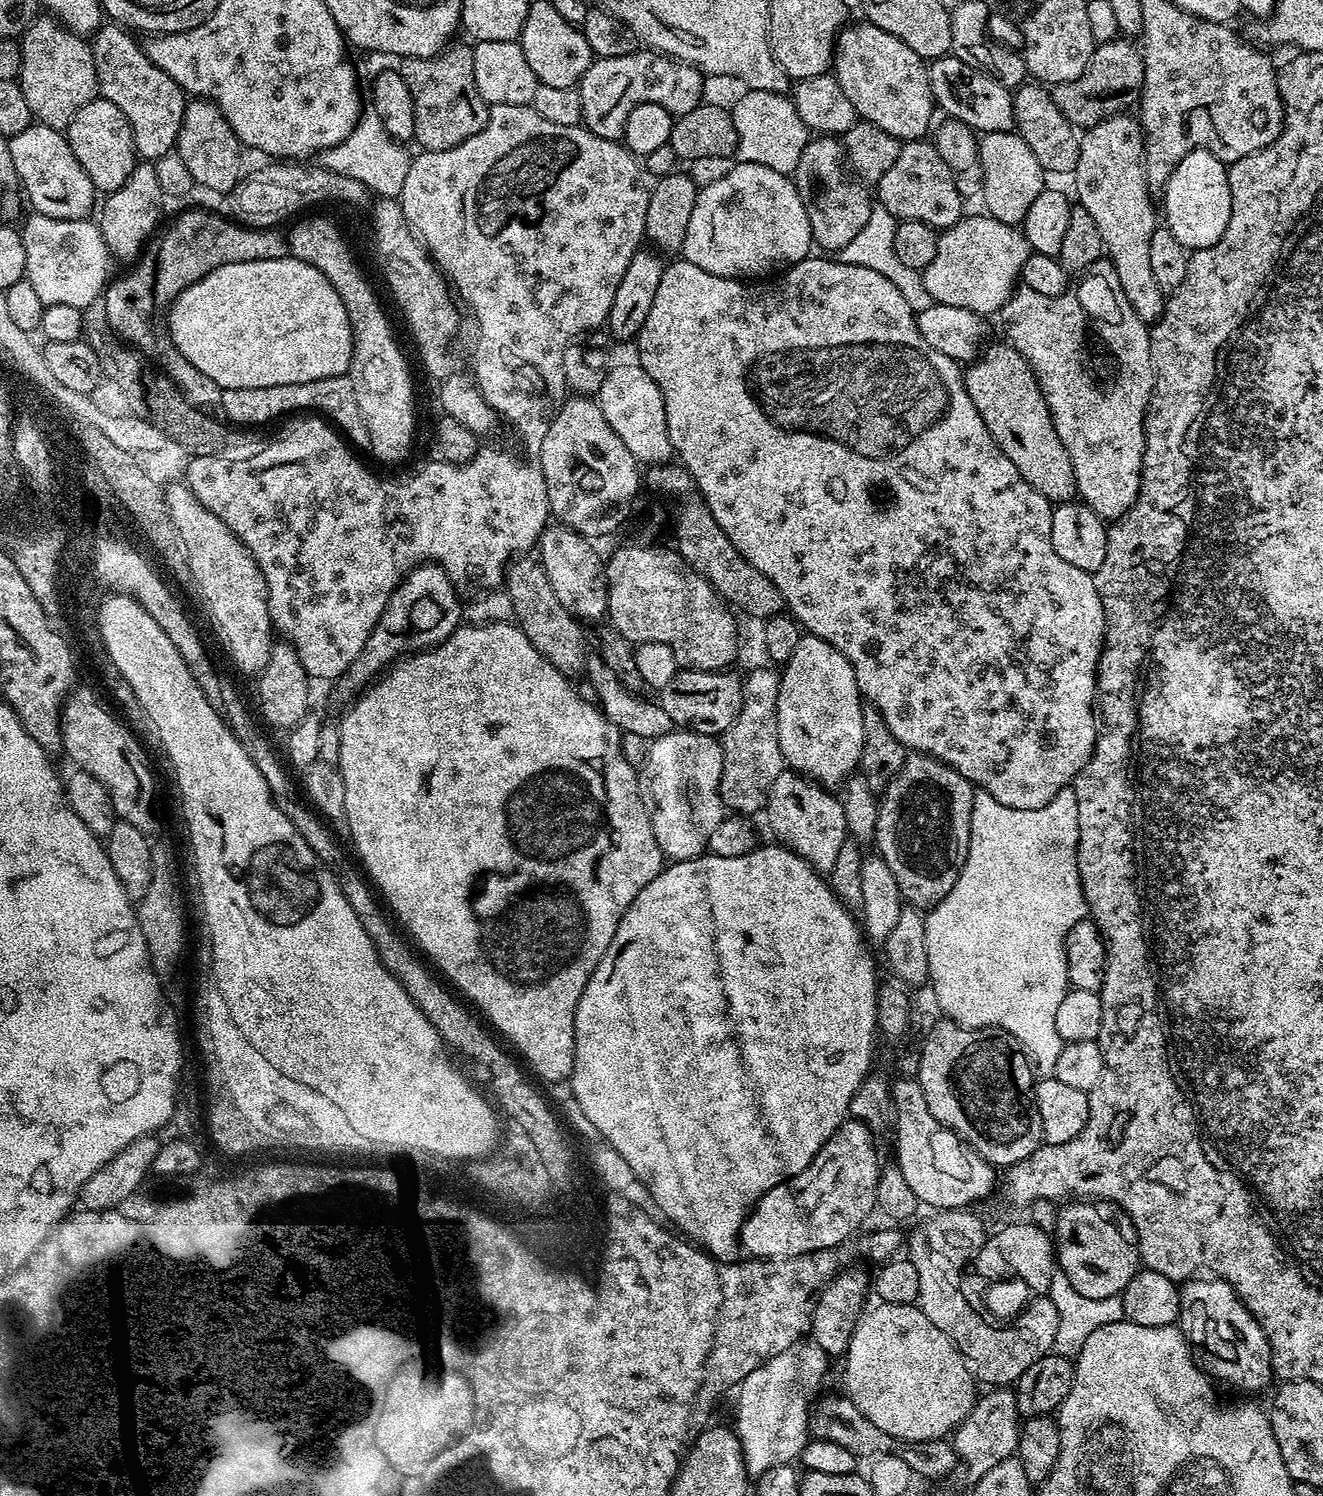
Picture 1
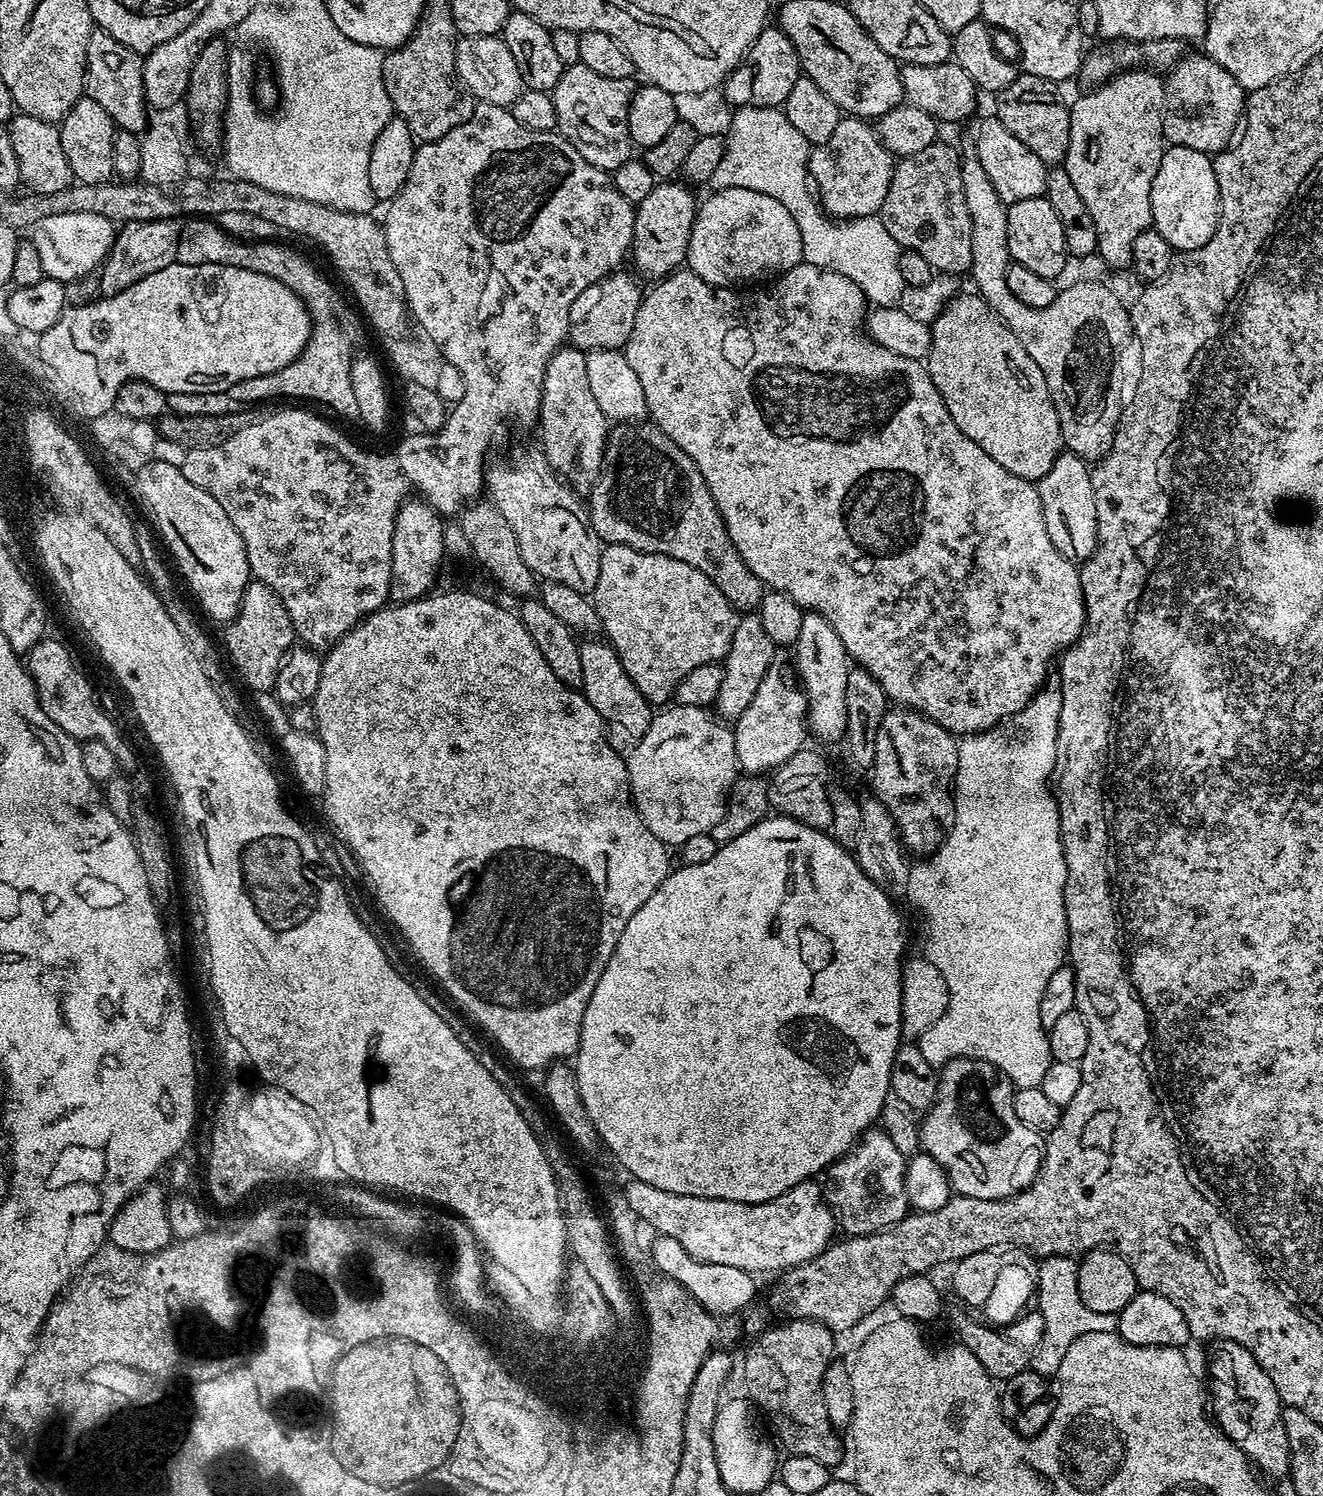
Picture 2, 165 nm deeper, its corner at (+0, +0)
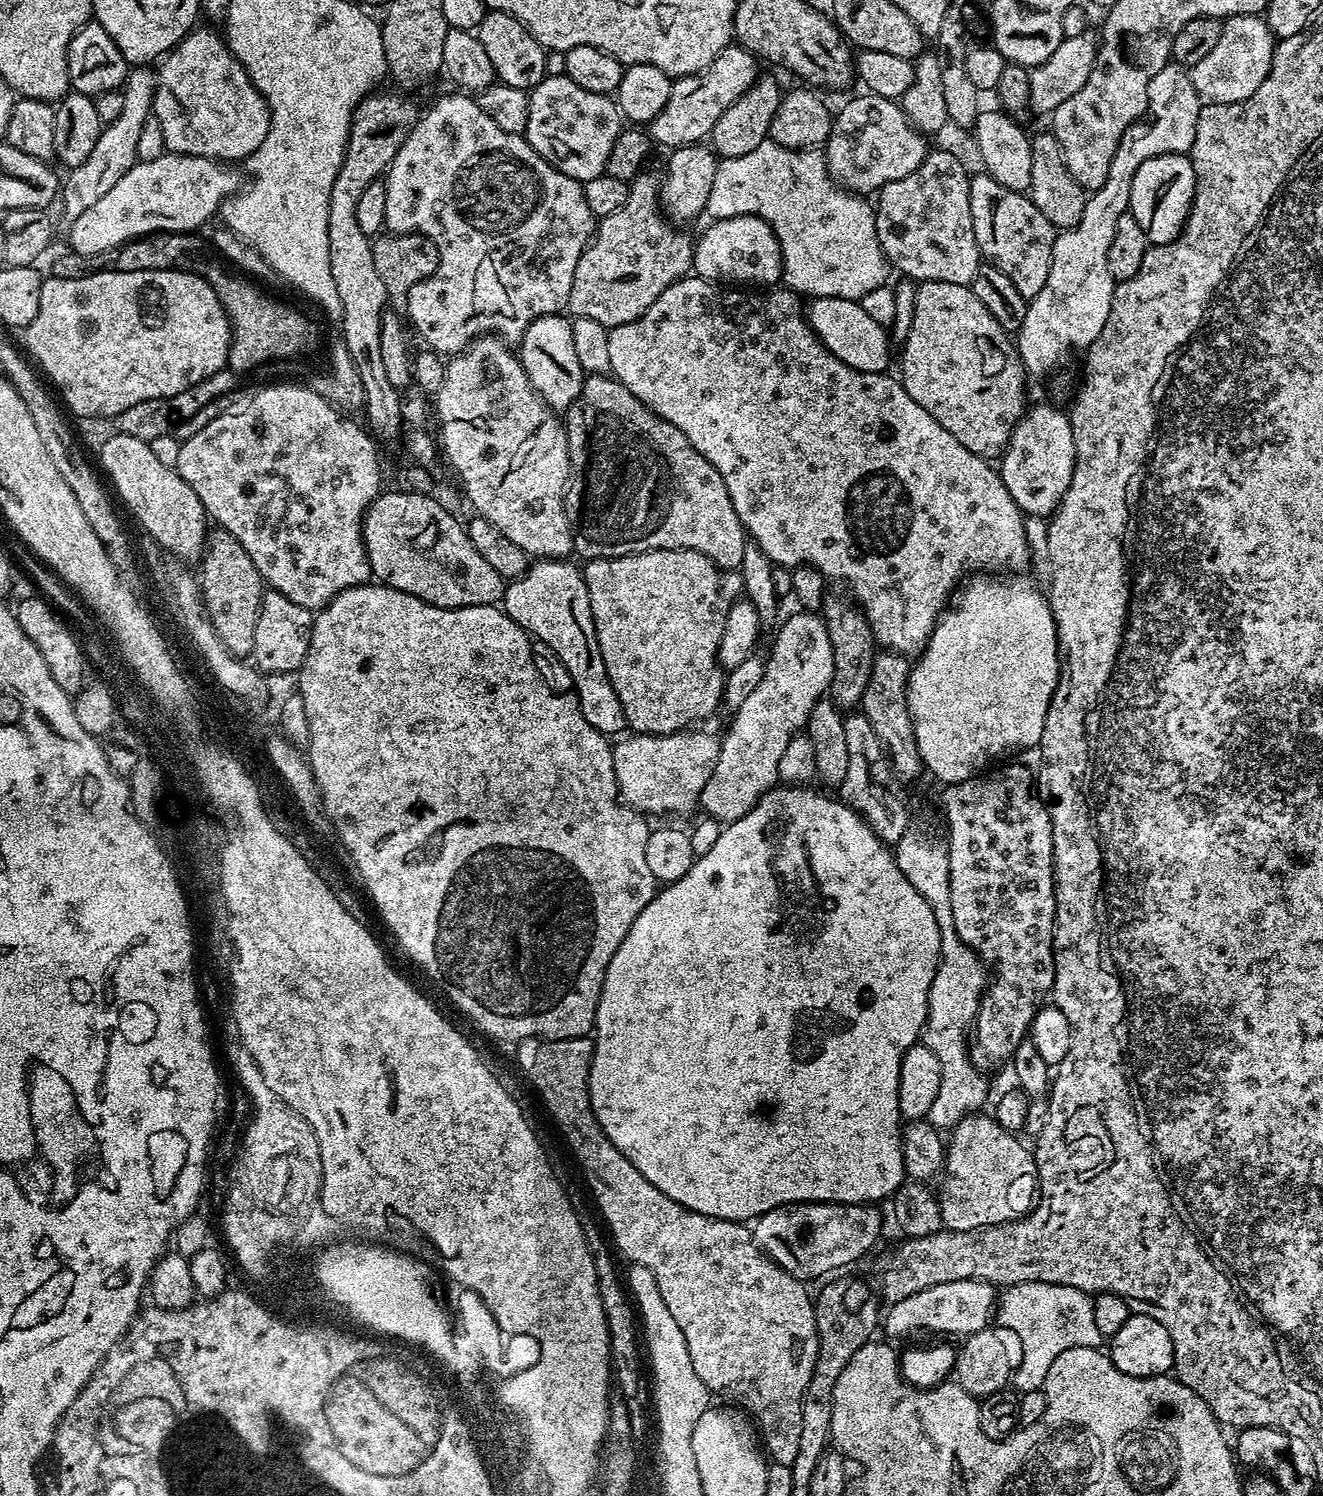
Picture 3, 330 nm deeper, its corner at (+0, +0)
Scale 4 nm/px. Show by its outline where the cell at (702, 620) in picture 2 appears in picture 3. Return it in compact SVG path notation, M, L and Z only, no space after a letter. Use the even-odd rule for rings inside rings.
M667 548L666 550L650 550L638 552L630 556L607 556L601 560L589 560L583 565L586 590L590 594L590 610L594 618L594 630L598 634L598 650L602 650L602 662L606 662L606 674L610 678L610 686L614 686L614 694L618 694L618 702L622 702L624 723L633 733L641 736L665 736L675 732L691 729L699 720L708 720L716 711L721 711L724 699L724 682L726 672L721 668L716 655L722 640L723 628L733 603L741 599L744 583L739 571L731 568L720 568L706 554L698 554L689 548Z

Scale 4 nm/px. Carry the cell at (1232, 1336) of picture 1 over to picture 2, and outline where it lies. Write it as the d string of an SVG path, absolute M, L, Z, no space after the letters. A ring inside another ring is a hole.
M1220 1340L1208 1360L1208 1380L1212 1383L1210 1416L1228 1439L1240 1447L1257 1473L1280 1480L1289 1475L1288 1439L1282 1419L1282 1401L1270 1382L1268 1371L1261 1368L1249 1348L1232 1340Z

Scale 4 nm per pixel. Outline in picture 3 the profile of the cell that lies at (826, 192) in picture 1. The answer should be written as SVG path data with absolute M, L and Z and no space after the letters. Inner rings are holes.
M863 94L864 96L856 96L849 104L844 104L835 113L832 121L832 129L828 135L827 144L823 145L822 151L824 153L824 161L828 164L828 173L831 174L833 181L839 184L840 187L848 189L849 192L857 194L871 194L879 193L882 186L886 186L890 182L898 182L898 178L906 178L906 174L914 174L914 170L918 170L918 166L922 166L922 162L928 157L930 145L927 144L925 133L917 130L912 123L906 118L906 114L900 108L899 103L895 100L887 100L881 96L873 96L871 94Z

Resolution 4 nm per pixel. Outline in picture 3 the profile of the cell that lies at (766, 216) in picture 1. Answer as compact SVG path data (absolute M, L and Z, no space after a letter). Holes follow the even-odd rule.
M735 216L712 220L709 225L700 240L698 236L692 249L692 272L695 275L725 286L776 286L781 283L784 263L780 243L775 230L765 220L757 216Z

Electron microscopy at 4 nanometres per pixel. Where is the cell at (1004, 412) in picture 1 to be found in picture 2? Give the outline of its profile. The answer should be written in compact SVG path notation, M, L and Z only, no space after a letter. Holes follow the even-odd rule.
M979 294L971 295L957 295L932 321L928 373L950 410L950 418L966 438L978 442L1010 474L1038 482L1065 451L1058 410L1038 362L1026 354L1026 346L1014 338Z

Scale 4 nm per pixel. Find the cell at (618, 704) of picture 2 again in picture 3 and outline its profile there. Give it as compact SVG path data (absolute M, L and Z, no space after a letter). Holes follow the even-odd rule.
M540 558L529 563L524 575L517 577L505 587L502 607L519 628L527 630L537 641L540 639L564 663L564 668L572 679L571 687L574 689L574 695L580 699L582 718L586 718L586 722L590 722L594 730L612 738L623 733L626 728L622 702L618 702L618 694L614 694L614 686L610 686L610 678L606 674L606 662L602 662L602 650L598 650L598 634L594 630L590 594L586 590L583 571L568 563L572 562L564 558Z

